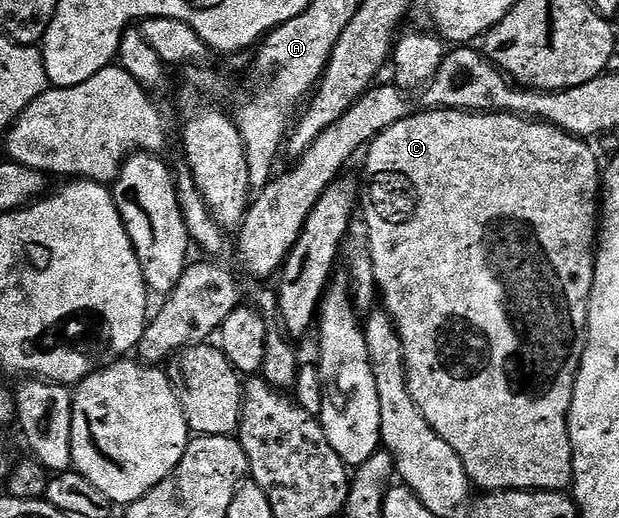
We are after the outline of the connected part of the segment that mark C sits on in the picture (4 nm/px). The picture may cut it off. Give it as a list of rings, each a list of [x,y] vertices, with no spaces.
[[[427,109],[422,113],[410,115],[405,121],[397,121],[397,125],[389,125],[381,134],[376,135],[366,148],[367,164],[361,174],[361,219],[368,227],[369,249],[372,253],[373,277],[378,294],[381,296],[382,306],[388,315],[395,321],[399,330],[401,343],[405,349],[405,369],[407,370],[407,384],[413,401],[429,421],[429,425],[449,445],[453,445],[453,453],[461,457],[461,465],[465,465],[467,476],[471,478],[480,492],[494,493],[496,491],[561,491],[566,492],[572,486],[575,470],[573,469],[573,453],[571,452],[571,438],[567,428],[569,409],[573,401],[575,378],[579,372],[579,362],[583,356],[583,346],[587,340],[587,310],[589,297],[595,280],[595,256],[597,254],[597,232],[601,227],[601,163],[595,156],[586,138],[571,135],[560,127],[551,123],[540,123],[537,119],[528,119],[522,115],[509,115],[506,113],[488,113],[485,111],[444,111],[442,109]]]

